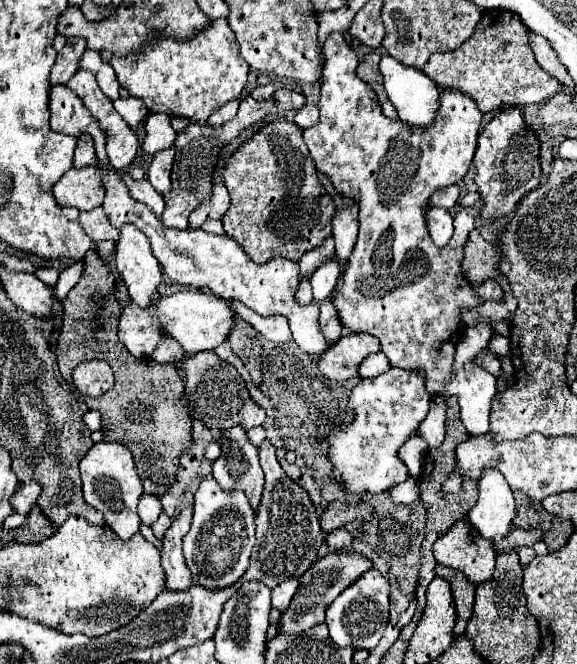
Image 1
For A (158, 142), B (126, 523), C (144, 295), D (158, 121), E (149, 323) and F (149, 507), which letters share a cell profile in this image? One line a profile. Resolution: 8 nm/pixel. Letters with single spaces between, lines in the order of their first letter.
A D
B
C
E
F

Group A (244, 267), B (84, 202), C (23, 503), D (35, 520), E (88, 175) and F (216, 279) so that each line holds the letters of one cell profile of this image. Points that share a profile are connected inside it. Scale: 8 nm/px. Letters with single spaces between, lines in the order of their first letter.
A F
B E
C
D

